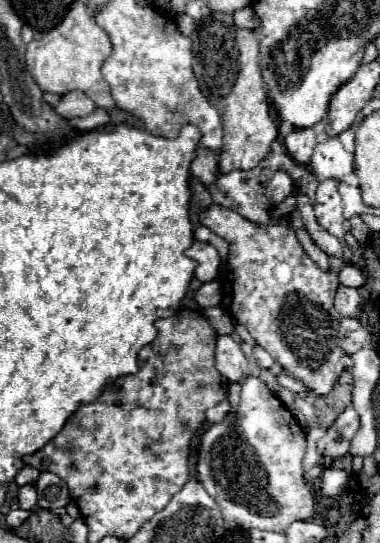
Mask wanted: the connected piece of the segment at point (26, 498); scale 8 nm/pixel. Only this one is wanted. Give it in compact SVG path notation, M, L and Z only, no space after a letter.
M24 485L20 487L20 493L18 493L18 501L20 501L20 507L26 509L26 511L32 511L36 507L36 487L34 485Z

